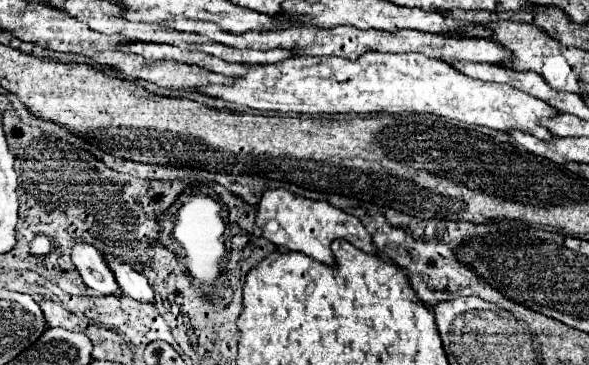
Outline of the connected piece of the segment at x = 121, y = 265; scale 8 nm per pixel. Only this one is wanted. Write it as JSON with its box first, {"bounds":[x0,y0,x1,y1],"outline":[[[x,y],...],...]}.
{"bounds":[103,255,153,303],"outline":[[[103,255],[103,257],[105,257],[105,263],[111,267],[123,293],[127,293],[129,297],[139,299],[143,303],[153,303],[153,289],[149,287],[147,279],[141,273],[137,273],[127,261],[121,261],[121,259],[109,257],[109,255]]]}

